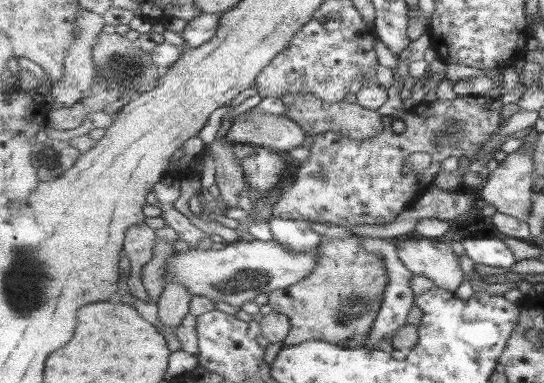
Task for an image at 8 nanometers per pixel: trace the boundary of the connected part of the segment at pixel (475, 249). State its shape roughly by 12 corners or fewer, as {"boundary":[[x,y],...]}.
{"boundary":[[503,239],[462,242],[477,264],[511,268],[515,254]]}

